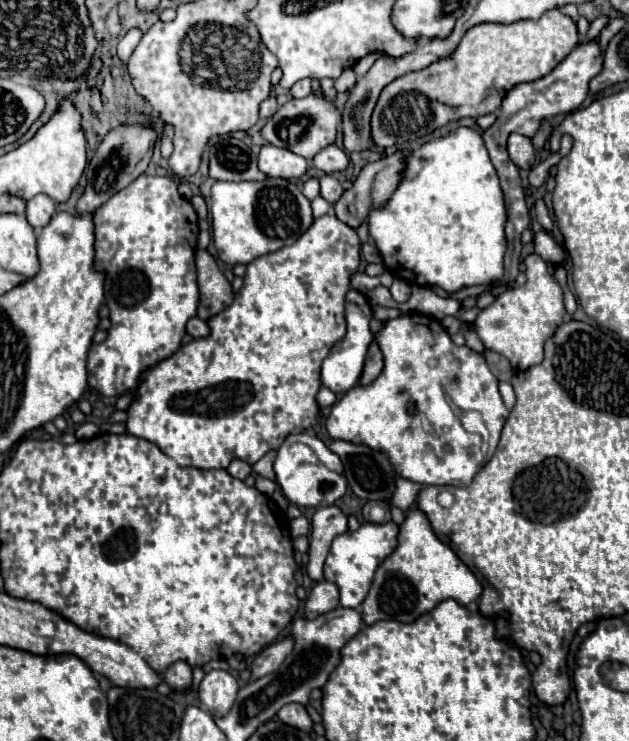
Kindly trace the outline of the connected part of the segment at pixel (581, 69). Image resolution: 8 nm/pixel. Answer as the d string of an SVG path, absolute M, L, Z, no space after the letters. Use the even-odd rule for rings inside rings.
M598 39L580 41L576 45L576 49L562 63L558 63L558 67L554 71L550 71L546 77L532 81L532 83L520 83L504 95L500 115L496 117L494 125L484 131L482 137L484 137L486 149L492 157L492 163L498 171L498 177L502 181L502 191L506 197L512 197L512 185L510 185L510 179L506 179L506 147L504 145L506 145L508 135L520 133L520 135L532 139L538 133L540 123L544 119L552 119L556 115L576 111L588 95L590 79L602 71L602 65L604 65L604 53L598 45Z

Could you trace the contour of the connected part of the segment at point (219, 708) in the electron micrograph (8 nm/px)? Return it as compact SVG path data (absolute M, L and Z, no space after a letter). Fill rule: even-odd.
M228 671L206 673L198 687L200 703L216 719L224 717L232 709L232 705L236 701L236 693L238 693L238 683Z

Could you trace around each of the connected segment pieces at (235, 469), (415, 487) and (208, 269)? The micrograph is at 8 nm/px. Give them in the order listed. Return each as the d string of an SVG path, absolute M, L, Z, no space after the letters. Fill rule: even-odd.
M234 459L232 465L228 467L228 473L240 481L244 481L250 473L252 473L252 467L246 463L246 461L240 461L240 459Z
M397 477L396 489L394 495L392 495L392 505L396 505L396 507L400 507L400 509L406 511L412 503L416 503L416 497L418 497L418 493L422 489L424 489L424 485L422 484ZM408 487L412 487L412 491Z
M196 251L194 255L196 271L198 271L198 287L200 287L200 305L198 317L208 321L212 315L220 313L232 303L232 287L228 279L220 273L214 257L208 251Z

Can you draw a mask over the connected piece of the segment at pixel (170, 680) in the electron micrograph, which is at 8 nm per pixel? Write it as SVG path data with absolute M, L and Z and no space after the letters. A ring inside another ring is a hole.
M176 661L176 665L170 665L170 669L164 673L164 681L176 693L190 689L192 687L192 667L184 661Z

